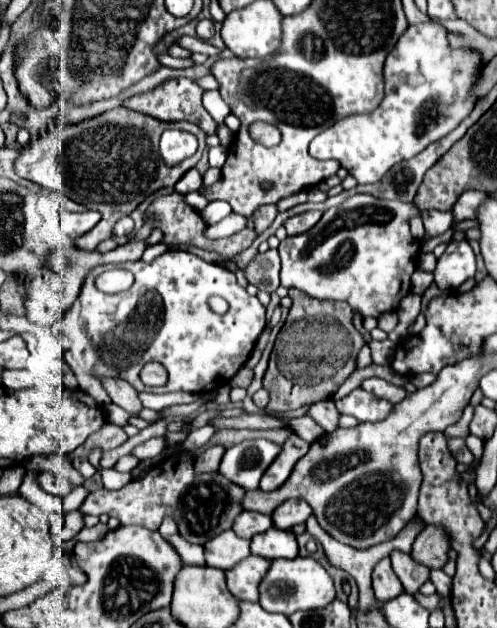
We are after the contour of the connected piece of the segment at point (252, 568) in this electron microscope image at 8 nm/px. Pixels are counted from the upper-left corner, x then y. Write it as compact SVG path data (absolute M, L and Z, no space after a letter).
M248 556L244 562L238 562L232 570L226 572L228 578L228 590L238 600L258 602L260 592L258 586L264 578L264 574L270 570L270 560L260 556Z

